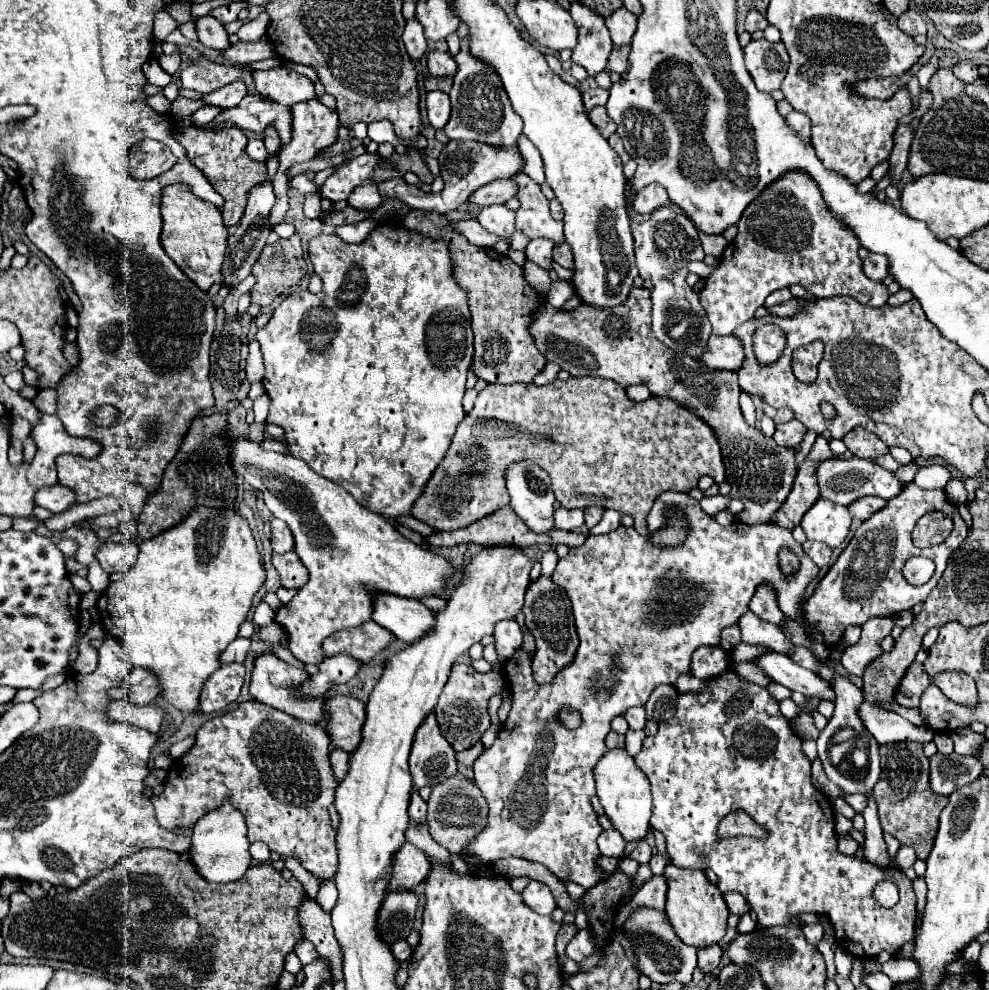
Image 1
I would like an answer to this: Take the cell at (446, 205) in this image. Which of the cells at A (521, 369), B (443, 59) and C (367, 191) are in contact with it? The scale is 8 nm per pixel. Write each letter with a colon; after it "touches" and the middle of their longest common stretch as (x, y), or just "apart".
A: touches (427, 211)
B: apart
C: touches (378, 192)

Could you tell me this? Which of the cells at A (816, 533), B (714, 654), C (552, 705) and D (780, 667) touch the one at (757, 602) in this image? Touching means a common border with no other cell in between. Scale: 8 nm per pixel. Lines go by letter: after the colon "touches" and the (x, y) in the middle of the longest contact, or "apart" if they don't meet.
A: apart
B: apart
C: touches (776, 593)
D: apart

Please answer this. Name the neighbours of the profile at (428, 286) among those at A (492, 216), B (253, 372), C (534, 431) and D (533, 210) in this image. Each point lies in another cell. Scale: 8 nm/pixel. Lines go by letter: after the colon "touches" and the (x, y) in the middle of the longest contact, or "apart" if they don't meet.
A: apart
B: touches (262, 358)
C: touches (439, 463)
D: apart

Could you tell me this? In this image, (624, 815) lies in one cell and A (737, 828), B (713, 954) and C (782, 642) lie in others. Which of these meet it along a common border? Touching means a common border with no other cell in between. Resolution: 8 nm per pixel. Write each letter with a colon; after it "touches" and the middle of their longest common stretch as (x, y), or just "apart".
A: apart
B: apart
C: apart

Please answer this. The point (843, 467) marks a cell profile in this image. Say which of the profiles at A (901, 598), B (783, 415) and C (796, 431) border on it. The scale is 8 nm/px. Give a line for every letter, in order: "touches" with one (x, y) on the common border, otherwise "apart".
A: touches (896, 495)
B: apart
C: apart

